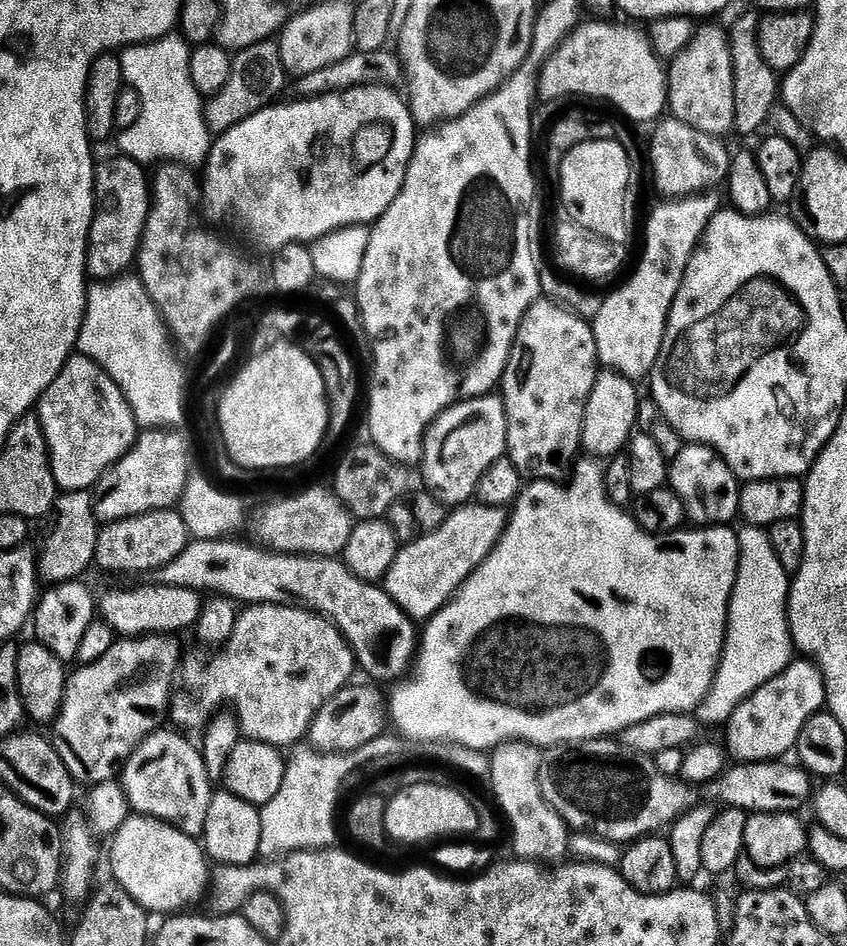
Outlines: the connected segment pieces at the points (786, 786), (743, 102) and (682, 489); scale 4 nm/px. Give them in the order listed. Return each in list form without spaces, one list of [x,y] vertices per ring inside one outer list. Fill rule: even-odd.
[[[764,760],[761,764],[733,763],[724,769],[723,774],[717,780],[712,780],[706,786],[706,792],[712,800],[717,800],[717,805],[725,808],[741,808],[746,813],[754,812],[790,812],[795,813],[809,803],[810,788],[808,792],[808,780],[810,776],[803,767],[795,763],[773,762]]]
[[[744,12],[732,28],[727,29],[730,58],[734,70],[734,129],[744,136],[752,136],[763,124],[767,125],[772,118],[772,111],[778,106],[778,97],[782,92],[782,84],[778,73],[766,66],[766,58],[762,58],[762,50],[758,50],[758,26],[760,16],[757,13]]]
[[[685,443],[682,454],[670,461],[668,484],[682,498],[688,520],[696,526],[728,526],[740,515],[741,481],[709,444]]]

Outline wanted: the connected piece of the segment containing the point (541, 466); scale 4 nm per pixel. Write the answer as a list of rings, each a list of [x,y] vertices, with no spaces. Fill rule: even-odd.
[[[547,298],[533,302],[520,323],[502,381],[502,395],[508,415],[506,456],[514,462],[514,466],[518,466],[521,477],[560,482],[569,475],[574,461],[582,452],[586,402],[590,398],[590,390],[594,390],[597,371],[596,343],[591,323]]]

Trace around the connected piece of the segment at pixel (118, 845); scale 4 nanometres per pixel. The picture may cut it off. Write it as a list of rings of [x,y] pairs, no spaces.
[[[139,814],[129,815],[126,822],[111,837],[112,844],[112,872],[115,883],[124,888],[144,907],[145,912],[155,914],[176,914],[181,910],[188,910],[191,904],[205,899],[210,888],[210,861],[202,847],[201,841],[195,836],[188,836],[178,831],[172,824],[164,820],[156,820],[153,816]]]

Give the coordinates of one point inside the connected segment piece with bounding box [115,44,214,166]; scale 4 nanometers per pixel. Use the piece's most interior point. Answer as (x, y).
(172, 128)

